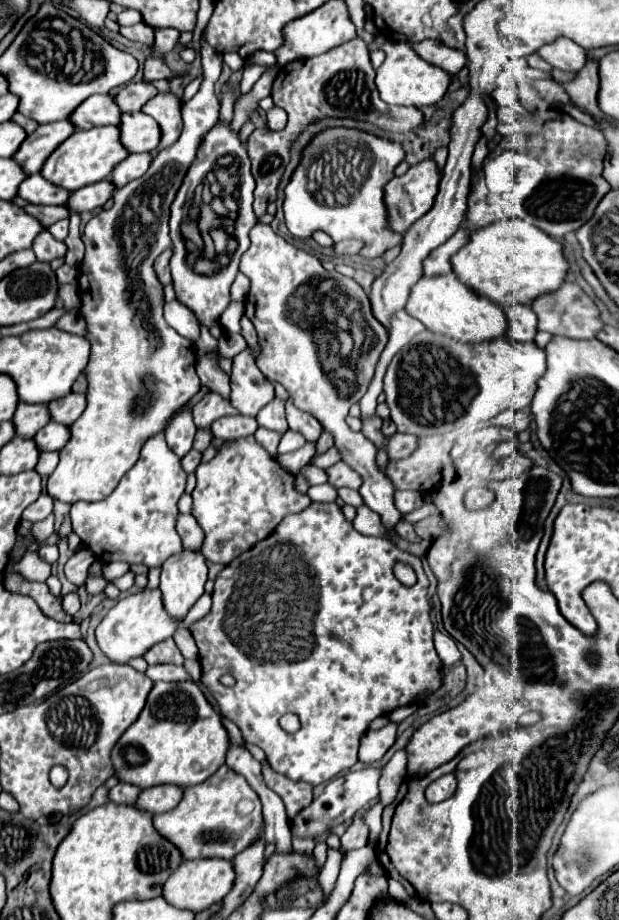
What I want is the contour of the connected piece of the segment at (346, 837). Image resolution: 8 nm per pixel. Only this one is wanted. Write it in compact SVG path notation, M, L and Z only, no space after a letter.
M373 799L354 815L354 821L350 823L350 827L346 829L346 833L340 838L340 851L342 851L342 853L348 853L348 851L352 851L352 849L360 849L360 847L367 845L369 828L367 825L364 825L363 815L367 809L377 802L378 799Z

